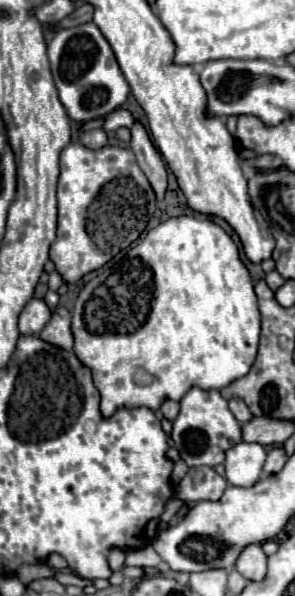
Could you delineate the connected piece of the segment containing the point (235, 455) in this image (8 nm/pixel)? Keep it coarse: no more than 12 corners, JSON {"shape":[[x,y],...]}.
{"shape":[[260,443],[226,451],[226,481],[252,487],[266,461]]}

